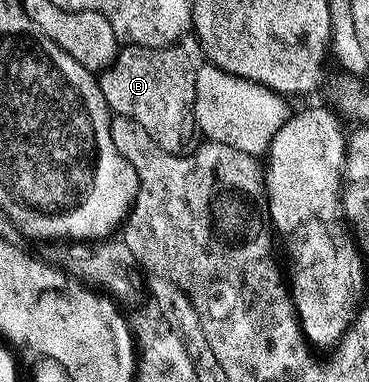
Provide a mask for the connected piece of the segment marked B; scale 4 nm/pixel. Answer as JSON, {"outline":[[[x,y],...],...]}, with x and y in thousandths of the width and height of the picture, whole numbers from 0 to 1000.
{"outline":[[[344,120],[317,139],[312,157],[268,196],[271,249],[287,262],[295,291],[328,309],[350,309],[385,335],[450,398],[485,403],[534,348],[526,262],[531,259],[531,186],[507,173],[488,152],[466,144],[463,128],[423,128],[417,123]]]}

